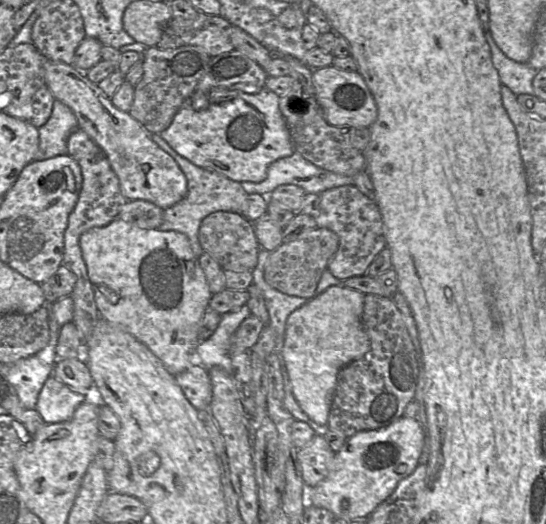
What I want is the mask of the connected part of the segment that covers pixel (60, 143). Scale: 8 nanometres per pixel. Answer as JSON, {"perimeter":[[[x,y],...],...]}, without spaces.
{"perimeter":[[[55,100],[49,120],[38,128],[39,148],[34,161],[68,155],[68,138],[78,128],[79,124],[72,109]]]}

